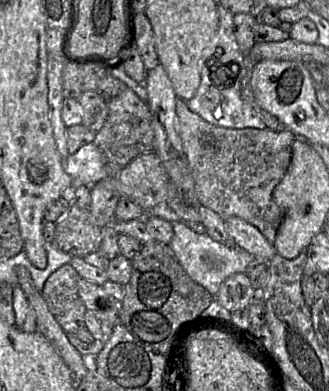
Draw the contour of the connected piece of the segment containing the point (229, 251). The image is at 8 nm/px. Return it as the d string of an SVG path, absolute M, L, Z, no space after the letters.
M181 220L170 221L173 227L173 238L169 243L178 262L186 274L204 287L213 297L217 294L222 282L235 273L246 273L255 262L253 255L241 247L228 247L213 240L206 232L190 229Z

